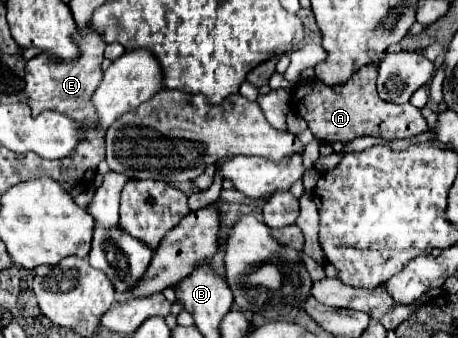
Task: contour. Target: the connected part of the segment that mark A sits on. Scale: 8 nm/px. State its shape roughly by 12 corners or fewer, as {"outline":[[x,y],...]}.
{"outline":[[378,65],[336,87],[298,85],[292,109],[318,141],[408,139],[420,109],[376,93]]}

